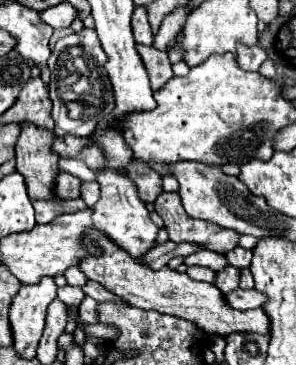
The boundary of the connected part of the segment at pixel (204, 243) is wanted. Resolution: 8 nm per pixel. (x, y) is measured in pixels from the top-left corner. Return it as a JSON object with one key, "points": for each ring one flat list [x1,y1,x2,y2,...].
{"points":[[178,193,158,195,154,207,164,219,168,237,174,243,194,243,216,253,228,253,230,249,238,247,240,235,236,235,236,231,224,231,222,227,204,223,200,219,188,219]]}

